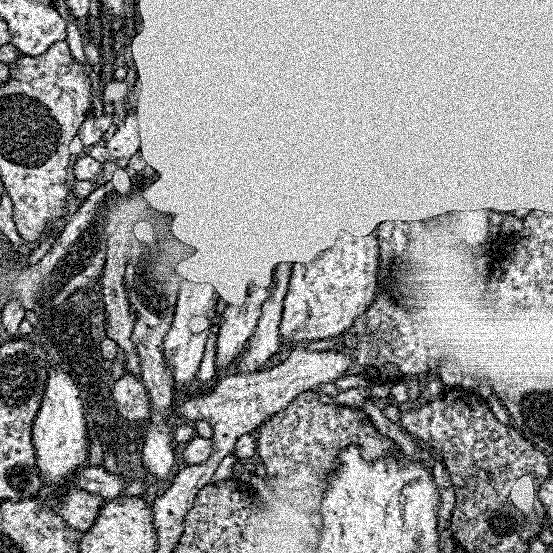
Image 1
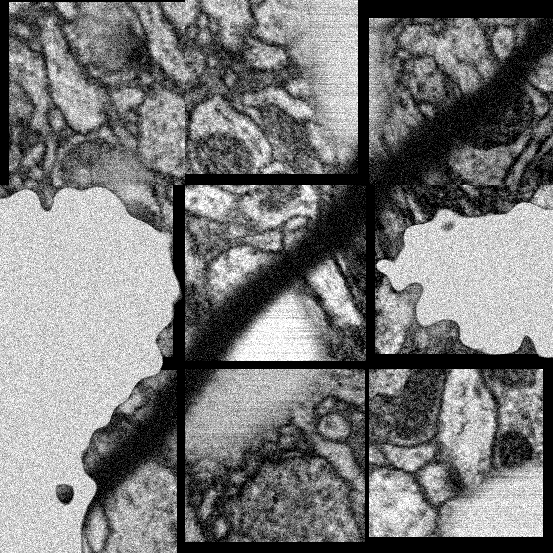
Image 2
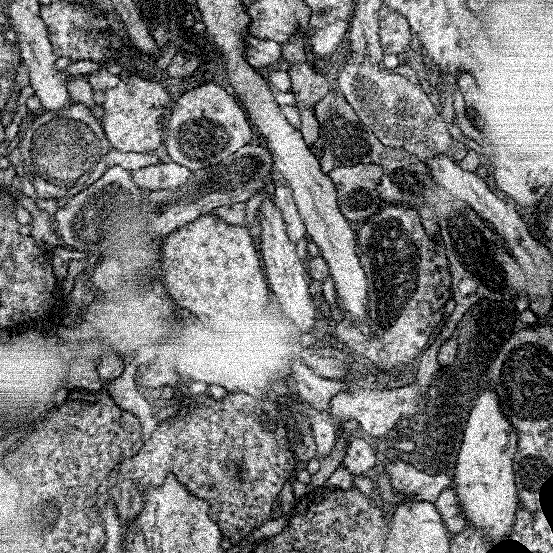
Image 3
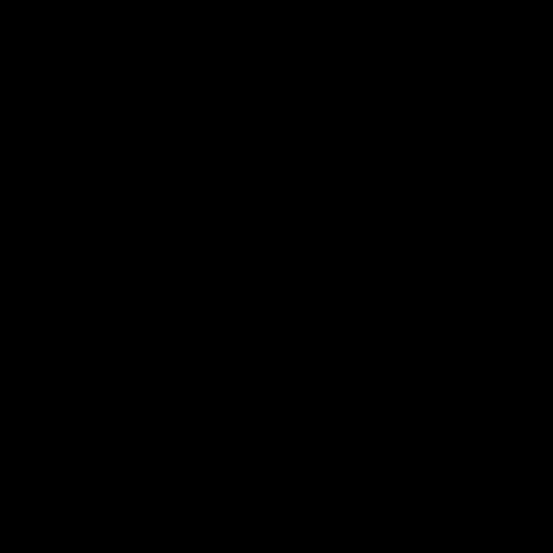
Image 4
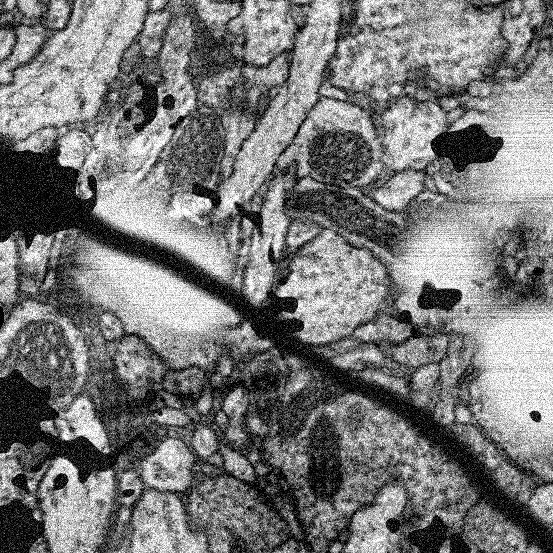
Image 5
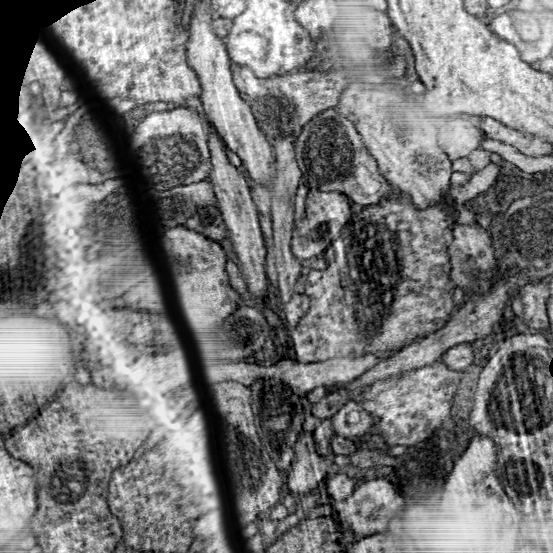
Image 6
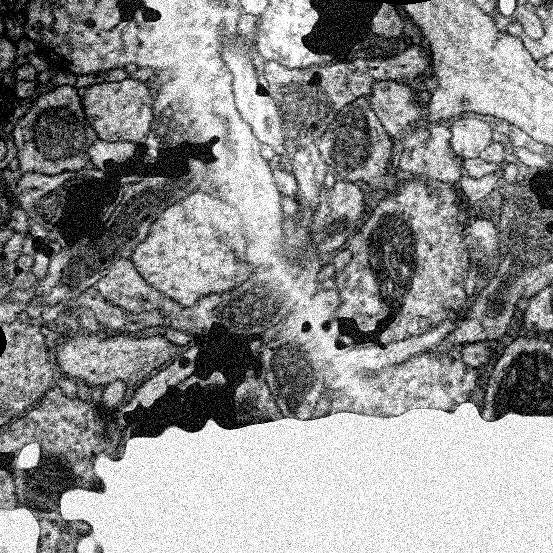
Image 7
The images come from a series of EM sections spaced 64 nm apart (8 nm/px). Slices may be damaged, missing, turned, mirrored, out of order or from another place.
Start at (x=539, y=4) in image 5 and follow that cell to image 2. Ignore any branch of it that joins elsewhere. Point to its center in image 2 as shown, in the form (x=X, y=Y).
(x=80, y=101)

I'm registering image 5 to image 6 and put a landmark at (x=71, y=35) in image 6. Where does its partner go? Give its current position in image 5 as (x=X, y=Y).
(x=449, y=26)

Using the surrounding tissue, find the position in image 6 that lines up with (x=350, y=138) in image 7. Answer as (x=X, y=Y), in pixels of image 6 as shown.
(x=327, y=146)

